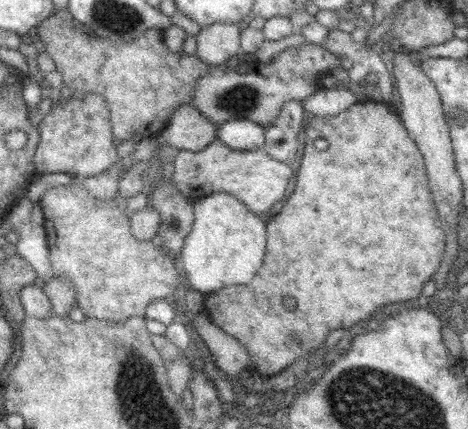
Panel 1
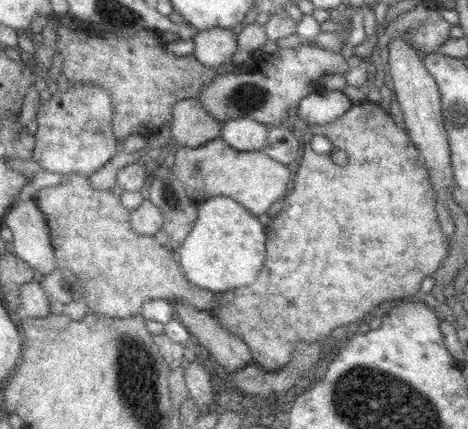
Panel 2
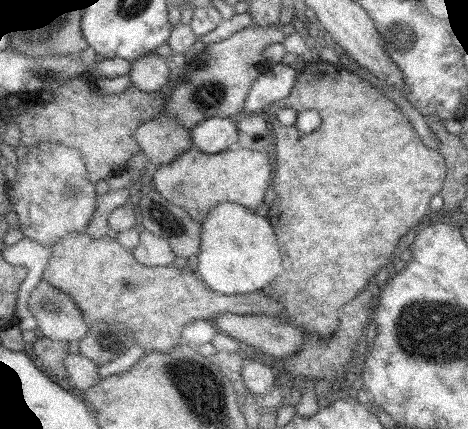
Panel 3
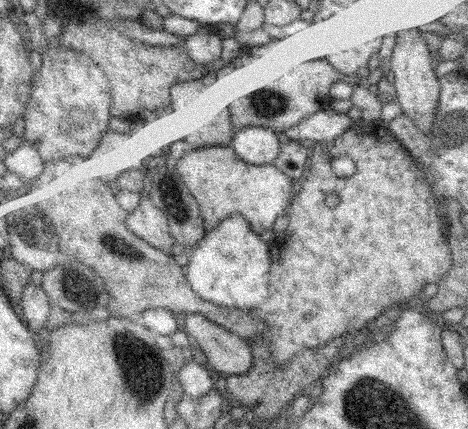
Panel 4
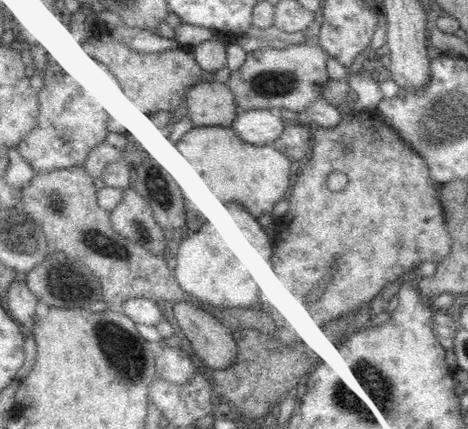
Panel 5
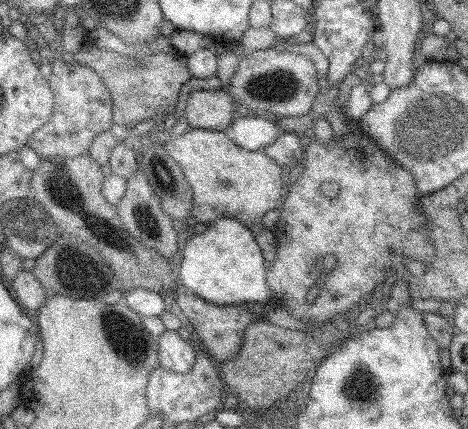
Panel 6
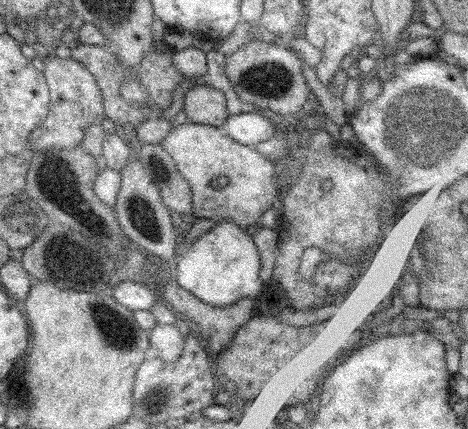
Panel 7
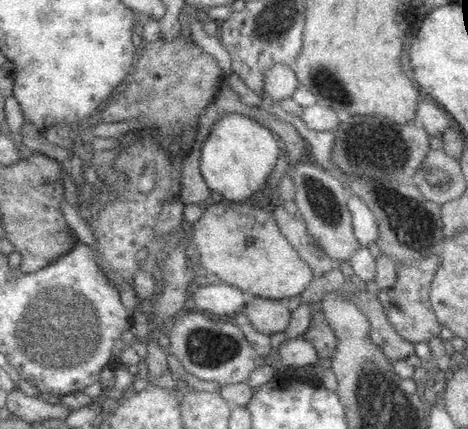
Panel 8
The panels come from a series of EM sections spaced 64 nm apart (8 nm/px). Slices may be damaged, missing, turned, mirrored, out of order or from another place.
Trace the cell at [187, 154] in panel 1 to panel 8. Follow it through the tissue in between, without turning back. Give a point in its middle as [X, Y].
[237, 241]

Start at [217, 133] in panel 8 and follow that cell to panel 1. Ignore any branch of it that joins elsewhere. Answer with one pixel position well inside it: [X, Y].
[227, 247]

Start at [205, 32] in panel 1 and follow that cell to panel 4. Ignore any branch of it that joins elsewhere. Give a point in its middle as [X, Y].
[206, 47]

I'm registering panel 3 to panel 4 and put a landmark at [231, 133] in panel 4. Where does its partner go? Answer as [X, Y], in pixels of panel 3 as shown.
[190, 133]

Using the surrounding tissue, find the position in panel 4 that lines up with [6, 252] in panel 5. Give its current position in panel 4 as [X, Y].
[19, 246]

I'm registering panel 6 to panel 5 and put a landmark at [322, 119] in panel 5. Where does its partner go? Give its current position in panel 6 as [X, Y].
[315, 126]

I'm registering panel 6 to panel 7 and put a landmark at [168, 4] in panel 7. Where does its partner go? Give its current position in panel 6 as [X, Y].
[176, 9]

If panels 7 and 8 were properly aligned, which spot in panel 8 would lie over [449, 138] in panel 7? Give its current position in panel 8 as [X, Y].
[30, 321]

